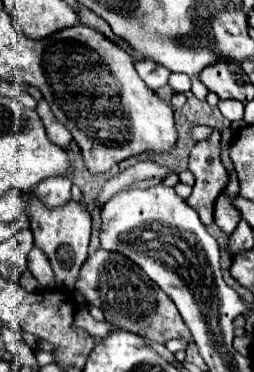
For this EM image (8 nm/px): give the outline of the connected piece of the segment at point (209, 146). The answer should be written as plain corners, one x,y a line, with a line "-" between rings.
214,129
212,135
204,141
198,141
190,153
188,169
194,173
196,183
192,187
192,195
186,201
192,209
196,209
204,225
212,223
214,201
230,181
228,171
220,161
220,147
220,131

